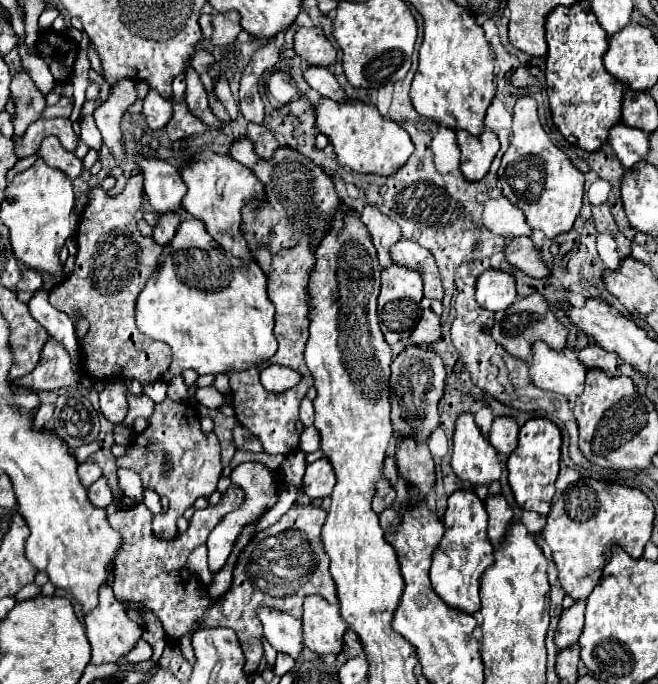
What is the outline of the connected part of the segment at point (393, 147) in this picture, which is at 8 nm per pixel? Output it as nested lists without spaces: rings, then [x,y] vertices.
[[[308,67],[304,79],[322,97],[328,97],[322,99],[316,109],[316,127],[320,127],[320,131],[330,139],[340,165],[346,165],[356,173],[388,177],[408,161],[414,151],[414,143],[398,123],[394,123],[392,119],[384,119],[374,105],[366,105],[360,101],[348,103],[344,89],[326,67]]]

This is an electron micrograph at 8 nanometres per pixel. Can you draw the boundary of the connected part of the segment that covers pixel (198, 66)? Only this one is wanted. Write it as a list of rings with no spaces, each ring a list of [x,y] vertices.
[[[202,47],[196,49],[196,55],[192,57],[192,67],[196,69],[198,75],[208,73],[208,65],[214,65],[214,63],[216,63],[216,59],[214,59],[212,53],[208,53],[208,51],[202,49]]]

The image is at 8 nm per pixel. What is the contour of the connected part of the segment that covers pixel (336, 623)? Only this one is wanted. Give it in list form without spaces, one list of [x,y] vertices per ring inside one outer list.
[[[310,595],[304,601],[304,645],[318,653],[340,653],[342,637],[348,629],[348,623],[340,617],[338,607],[324,601],[320,595]]]

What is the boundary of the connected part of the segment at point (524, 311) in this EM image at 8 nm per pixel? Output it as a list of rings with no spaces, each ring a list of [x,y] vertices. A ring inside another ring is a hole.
[[[532,293],[520,301],[516,301],[512,307],[508,307],[494,323],[492,327],[492,337],[508,351],[512,353],[512,357],[522,359],[528,363],[528,359],[532,359],[532,343],[536,341],[544,341],[548,343],[552,349],[562,351],[566,347],[566,339],[568,339],[568,329],[562,325],[562,321],[556,317],[554,309],[550,309],[548,301],[544,299],[544,295],[540,293]]]

